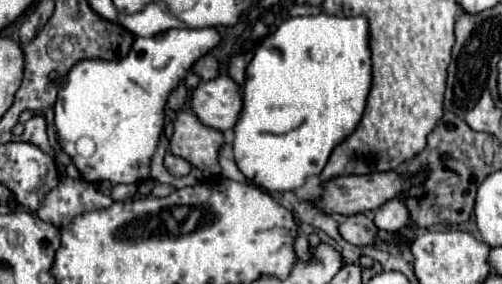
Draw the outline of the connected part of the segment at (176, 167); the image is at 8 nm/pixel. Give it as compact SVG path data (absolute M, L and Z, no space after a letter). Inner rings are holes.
M167 153L165 155L165 169L173 175L173 177L183 177L183 175L187 175L189 171L191 171L191 165L185 161L185 159L181 159L181 157L175 157L175 155L171 155L171 153Z

